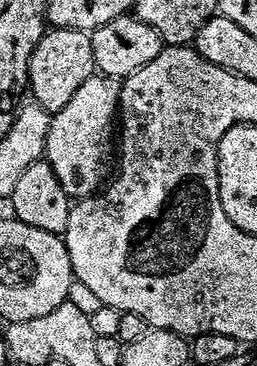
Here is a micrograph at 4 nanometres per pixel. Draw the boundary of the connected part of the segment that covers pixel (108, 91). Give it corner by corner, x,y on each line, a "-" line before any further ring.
93,75
70,95
66,107
51,114
43,156
50,167
54,167
54,175
58,175
58,183
62,183
62,191
66,191
69,199
93,196
105,184
108,156
114,153
114,126
118,121
119,104
120,81
115,77

